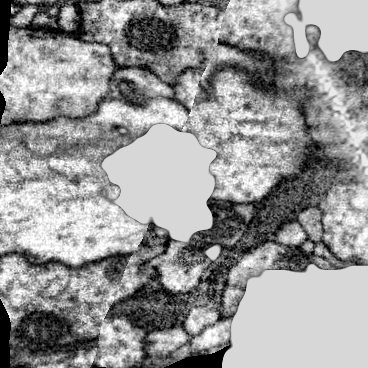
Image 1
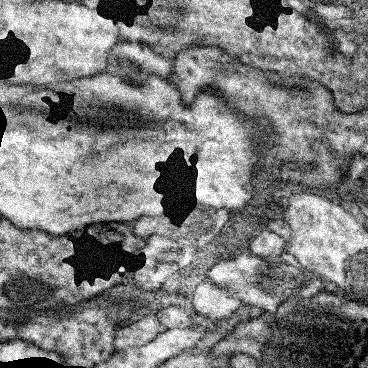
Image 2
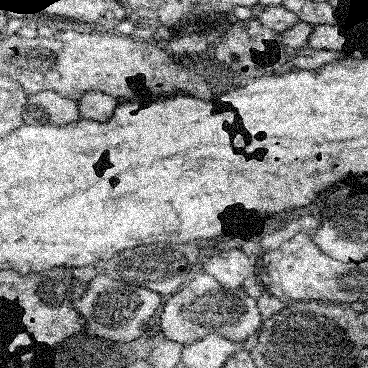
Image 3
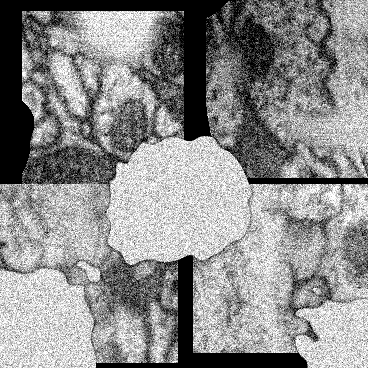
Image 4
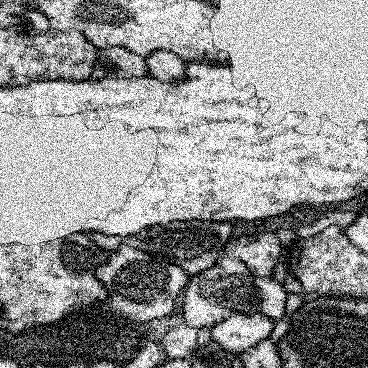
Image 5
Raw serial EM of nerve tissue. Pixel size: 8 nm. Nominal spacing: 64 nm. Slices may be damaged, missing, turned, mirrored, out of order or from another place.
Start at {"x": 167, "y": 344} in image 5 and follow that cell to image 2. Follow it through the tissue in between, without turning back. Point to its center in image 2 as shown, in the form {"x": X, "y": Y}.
{"x": 216, "y": 303}

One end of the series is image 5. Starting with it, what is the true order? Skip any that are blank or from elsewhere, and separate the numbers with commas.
5, 3, 4, 1, 2

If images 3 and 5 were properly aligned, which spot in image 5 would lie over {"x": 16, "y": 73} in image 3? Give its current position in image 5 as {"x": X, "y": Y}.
{"x": 93, "y": 25}

